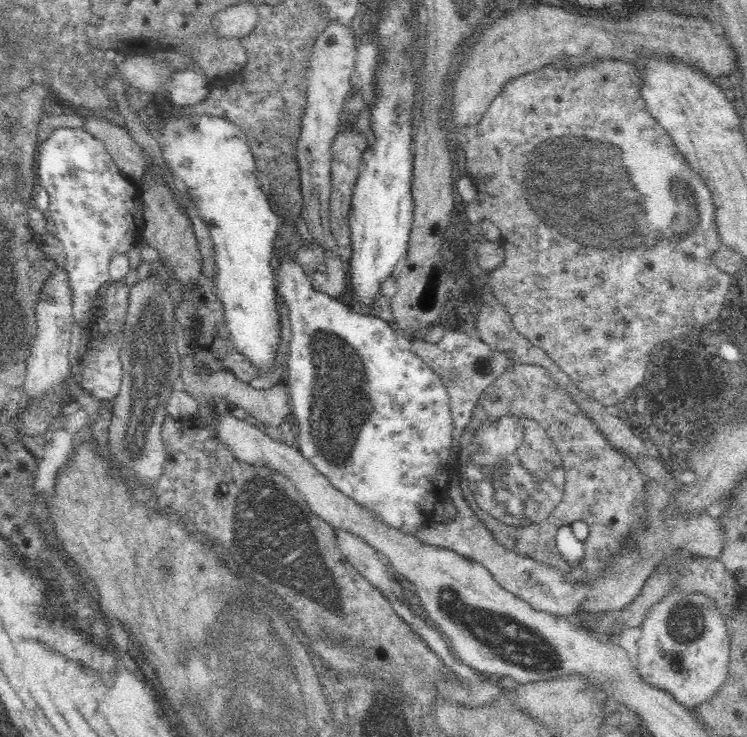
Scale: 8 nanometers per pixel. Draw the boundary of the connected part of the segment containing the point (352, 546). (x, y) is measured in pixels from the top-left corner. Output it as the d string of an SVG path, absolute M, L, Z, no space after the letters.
M346 531L336 538L336 545L342 554L351 562L351 565L369 583L383 594L396 592L395 581L388 578L387 572L391 569L386 567L380 558L379 552L372 548L369 543L358 538L354 533Z

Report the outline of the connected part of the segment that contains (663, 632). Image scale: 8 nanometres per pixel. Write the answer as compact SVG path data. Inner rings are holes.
M679 588L668 591L650 611L640 625L638 669L640 677L652 687L670 691L672 697L688 710L698 708L710 699L728 676L730 662L730 637L725 625L727 616L716 606L713 598L699 592L681 592Z

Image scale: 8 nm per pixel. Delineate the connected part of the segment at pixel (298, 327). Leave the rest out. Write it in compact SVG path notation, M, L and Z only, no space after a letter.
M282 255L277 274L277 292L288 307L292 338L287 342L290 351L287 360L288 391L292 398L291 412L294 420L298 421L298 436L296 443L304 458L308 459L328 480L346 496L353 498L360 506L367 508L377 520L388 526L393 526L406 534L416 534L422 526L432 519L434 504L446 496L450 483L450 448L453 438L453 418L450 410L449 396L440 377L424 364L423 360L412 350L402 351L398 346L398 330L391 323L374 315L360 315L349 310L340 298L331 298L328 294L316 290L314 282L304 273L297 257Z

